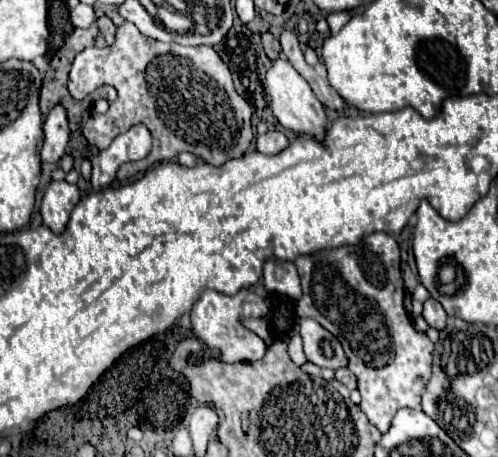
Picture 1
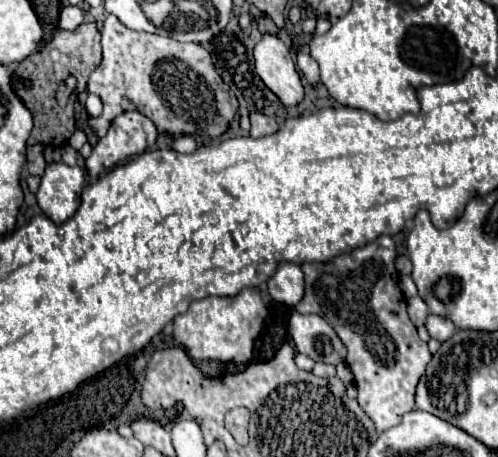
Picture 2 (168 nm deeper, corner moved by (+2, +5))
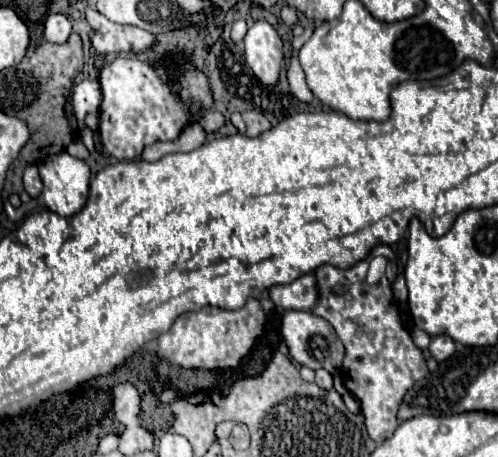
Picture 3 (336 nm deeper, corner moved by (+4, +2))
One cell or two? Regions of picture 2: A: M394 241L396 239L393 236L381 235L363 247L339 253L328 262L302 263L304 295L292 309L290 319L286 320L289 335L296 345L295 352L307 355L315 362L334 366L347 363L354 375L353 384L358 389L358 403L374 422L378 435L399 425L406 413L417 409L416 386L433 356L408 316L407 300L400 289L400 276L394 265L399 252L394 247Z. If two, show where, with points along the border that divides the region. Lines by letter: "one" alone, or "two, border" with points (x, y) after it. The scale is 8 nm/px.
A: two, border (293, 309), (302, 313), (318, 314), (336, 333), (345, 347), (346, 361)

